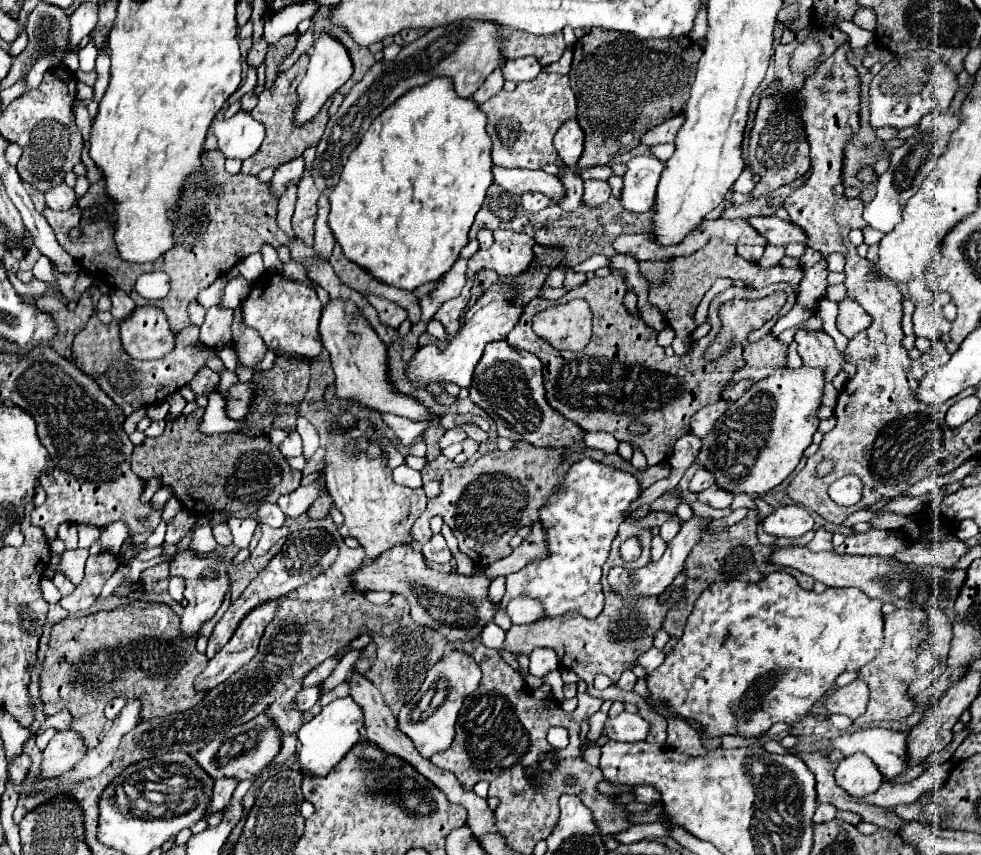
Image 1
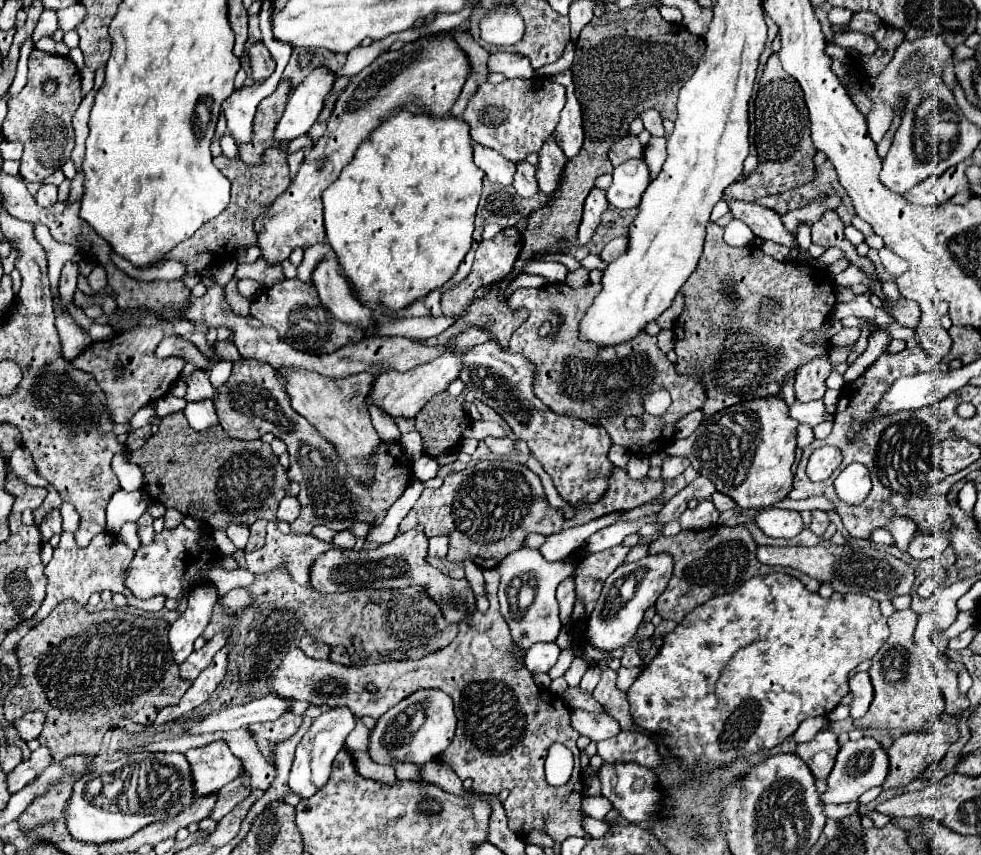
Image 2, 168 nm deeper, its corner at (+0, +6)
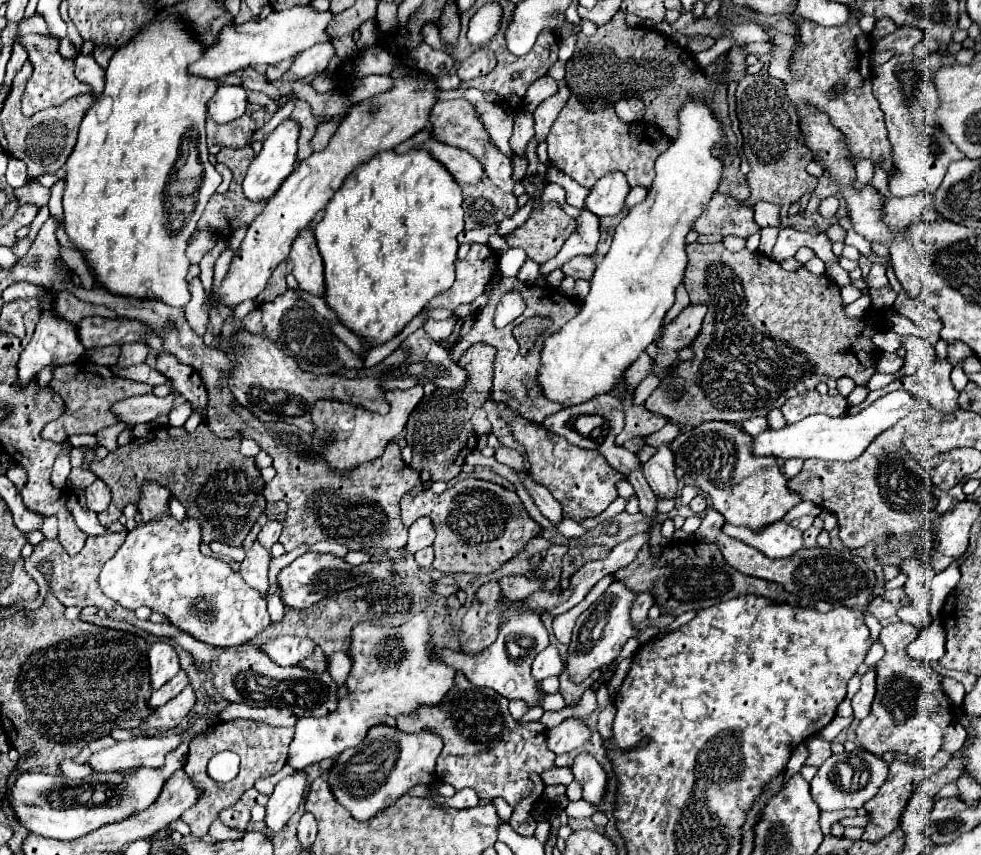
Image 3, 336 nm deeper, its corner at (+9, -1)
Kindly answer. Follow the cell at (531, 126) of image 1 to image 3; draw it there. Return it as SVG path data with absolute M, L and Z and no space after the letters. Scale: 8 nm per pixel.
M466 99L438 101L432 107L428 121L432 125L432 135L438 141L466 149L474 157L482 159L484 143L490 141L490 137Z

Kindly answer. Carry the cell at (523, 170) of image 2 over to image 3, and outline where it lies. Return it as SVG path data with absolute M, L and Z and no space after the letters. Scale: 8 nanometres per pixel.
M488 143L484 147L484 173L486 177L490 177L490 181L494 185L498 185L500 189L512 193L514 189L514 181L512 181L512 167L510 167L510 159L500 153L492 143Z

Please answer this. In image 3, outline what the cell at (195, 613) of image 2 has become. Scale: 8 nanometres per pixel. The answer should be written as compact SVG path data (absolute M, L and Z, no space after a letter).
M158 641L150 647L148 665L150 665L150 681L154 691L160 689L164 683L168 683L180 671L178 653L166 641Z

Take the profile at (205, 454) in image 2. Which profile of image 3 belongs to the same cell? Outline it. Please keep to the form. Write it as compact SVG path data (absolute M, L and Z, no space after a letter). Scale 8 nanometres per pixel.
M200 425L190 435L182 427L154 427L144 439L134 439L130 447L118 447L90 465L90 471L102 479L112 493L108 509L98 515L100 523L110 525L118 521L122 509L128 503L136 503L144 479L152 479L168 487L186 507L186 513L200 521L204 543L220 541L232 547L242 547L248 531L264 513L266 501L262 495L264 481L260 479L254 459L240 455L238 449L240 439L220 439L210 433L206 425Z

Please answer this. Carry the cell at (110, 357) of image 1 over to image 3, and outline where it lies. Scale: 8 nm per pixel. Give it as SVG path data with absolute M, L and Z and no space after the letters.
M88 361L56 367L52 371L52 381L50 381L48 387L54 393L58 393L64 399L64 403L66 403L66 411L62 413L62 417L58 417L56 421L48 423L42 429L42 437L48 439L48 441L56 441L56 443L64 443L68 439L68 435L96 433L102 427L108 427L108 425L118 423L116 417L110 413L110 407L116 401L128 399L132 395L144 395L144 393L150 393L152 391L150 385L136 383L136 381L130 381L130 379L114 377L108 367L94 365L94 363L88 363Z

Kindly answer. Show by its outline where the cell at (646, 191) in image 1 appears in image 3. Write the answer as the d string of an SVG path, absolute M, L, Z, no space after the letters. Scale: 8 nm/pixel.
M618 171L608 173L602 179L598 179L596 185L590 187L584 207L598 217L618 215L624 209L624 199L626 199L628 191L630 191L630 187L622 173L618 173Z

